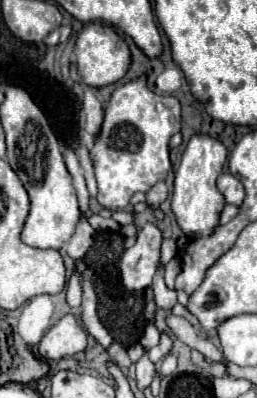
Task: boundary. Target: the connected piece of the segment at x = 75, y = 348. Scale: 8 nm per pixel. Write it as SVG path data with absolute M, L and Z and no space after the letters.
M72 314L62 316L42 338L38 344L38 354L44 360L62 360L66 356L74 356L84 352L88 346L88 334L78 324Z

